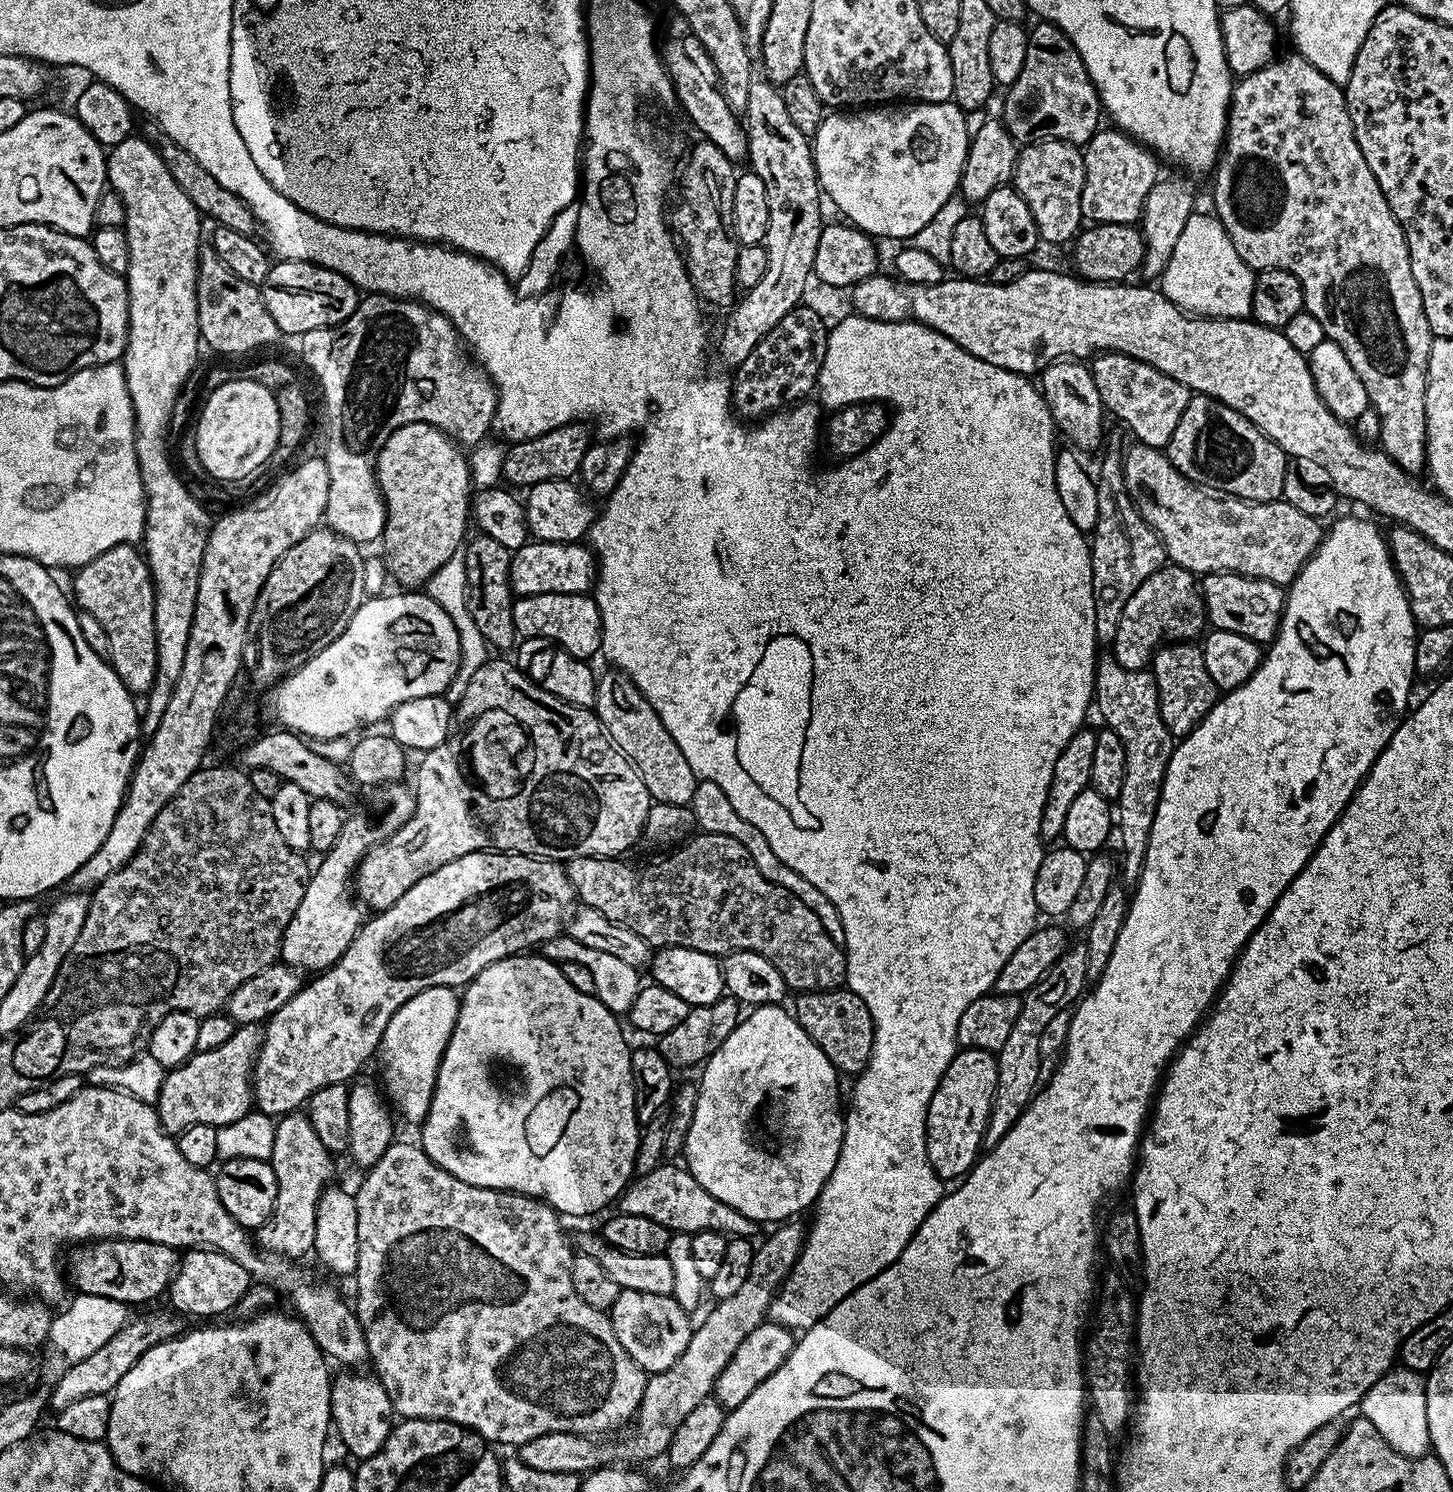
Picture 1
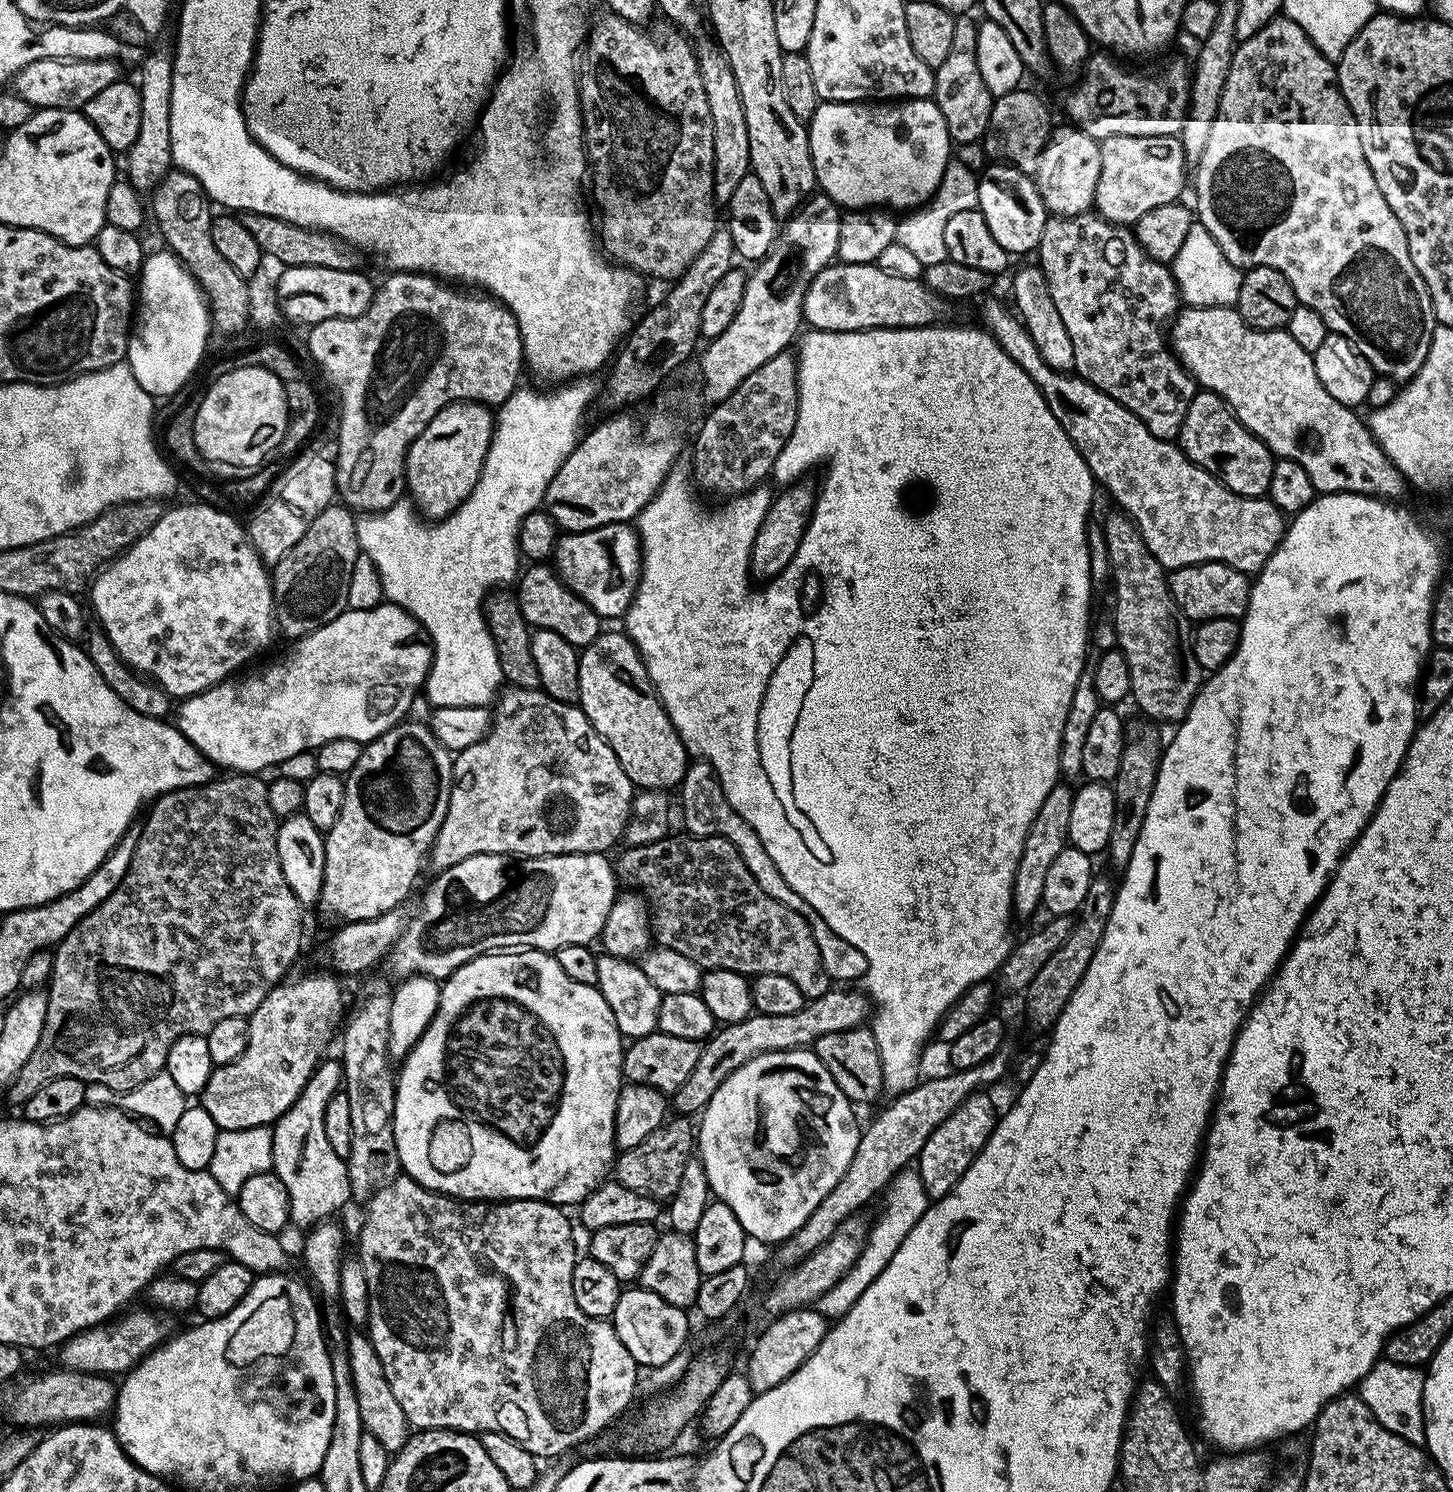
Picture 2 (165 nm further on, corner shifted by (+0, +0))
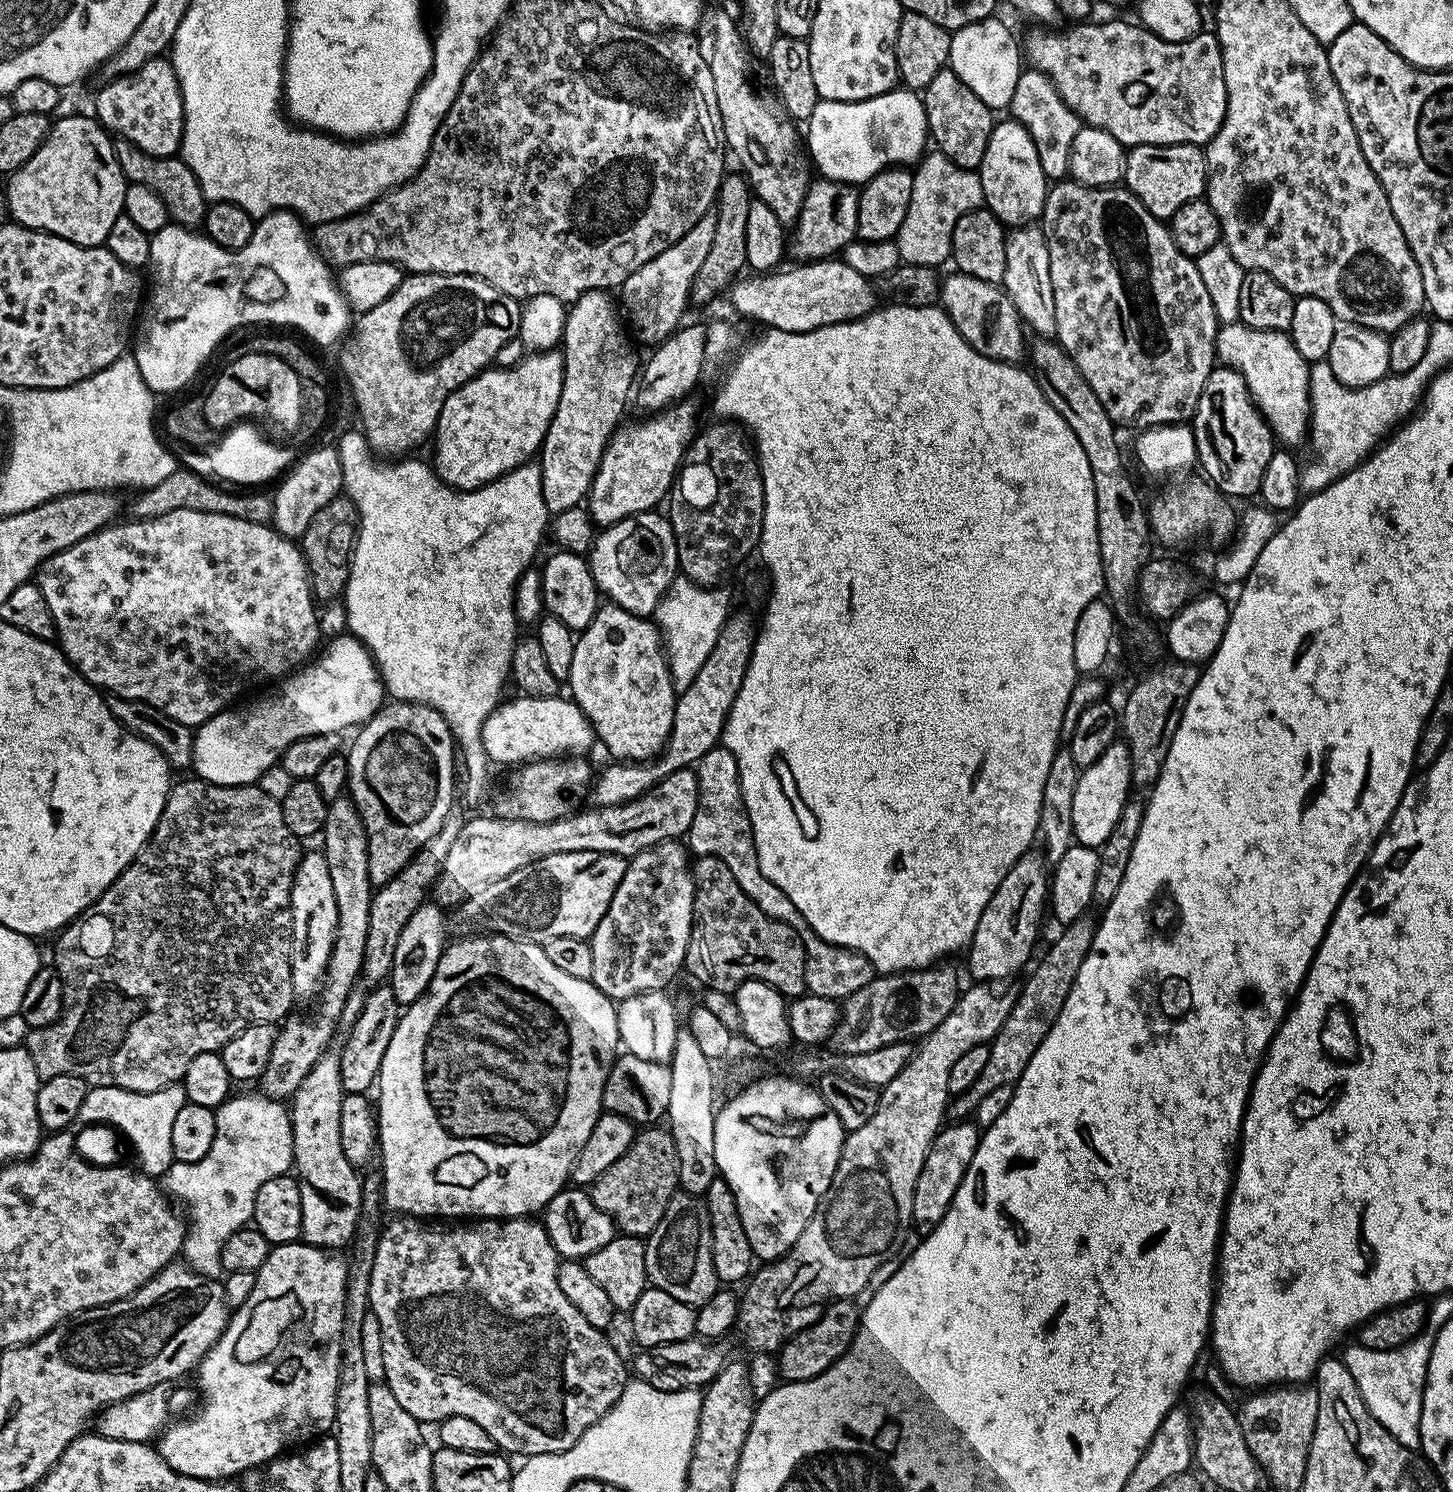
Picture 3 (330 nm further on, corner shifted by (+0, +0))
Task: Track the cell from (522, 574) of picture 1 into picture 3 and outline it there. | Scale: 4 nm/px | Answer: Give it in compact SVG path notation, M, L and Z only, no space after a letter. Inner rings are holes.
M656 510L640 512L607 525L592 541L592 550L586 556L597 589L622 610L645 618L655 613L680 567L672 523L667 515L658 513Z

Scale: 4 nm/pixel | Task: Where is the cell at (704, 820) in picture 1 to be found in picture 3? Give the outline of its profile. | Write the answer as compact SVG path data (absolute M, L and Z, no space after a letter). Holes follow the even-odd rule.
M723 746L706 750L702 758L694 765L698 778L698 810L694 814L694 822L690 822L690 830L686 834L686 848L693 857L716 856L726 866L730 866L730 874L746 890L746 894L770 918L789 924L802 938L804 949L808 951L806 958L806 986L814 996L830 998L842 1002L854 990L862 990L866 982L874 978L874 969L868 957L850 948L840 948L836 944L827 944L802 918L798 906L762 874L762 866L758 866L758 854L754 846L754 834L750 826L748 811L742 798L742 786L738 774L738 762L734 754Z

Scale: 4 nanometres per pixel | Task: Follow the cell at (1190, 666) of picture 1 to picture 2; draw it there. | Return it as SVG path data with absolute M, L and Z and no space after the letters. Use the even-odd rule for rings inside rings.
M1113 510L1112 513L1109 514L1108 517L1105 518L1105 520L1102 520L1102 527L1104 530L1104 537L1106 538L1106 550L1108 551L1108 557L1110 558L1110 581L1112 580L1112 588L1114 591L1116 591L1116 605L1112 608L1112 613L1110 613L1110 619L1112 621L1112 625L1116 628L1116 643L1118 645L1119 651L1124 653L1124 657L1126 658L1126 666L1130 666L1130 686L1132 687L1132 694L1131 699L1133 701L1136 700L1136 704L1138 707L1141 708L1143 715L1147 717L1147 719L1153 721L1153 722L1161 722L1160 720L1165 720L1166 723L1175 725L1177 722L1183 720L1185 714L1190 710L1190 706L1194 702L1194 698L1198 693L1200 693L1200 686L1202 683L1202 669L1198 666L1198 662L1194 658L1194 654L1192 653L1192 634L1194 631L1193 625L1190 623L1187 616L1184 616L1182 614L1182 610L1178 606L1178 602L1174 602L1174 598L1170 594L1170 586L1168 585L1168 572L1165 570L1164 567L1158 562L1158 558L1154 558L1154 554L1150 554L1150 546L1146 546L1146 542L1142 538L1142 534L1139 532L1139 530L1136 529L1136 524L1130 517L1127 516L1125 512L1121 512L1119 510Z

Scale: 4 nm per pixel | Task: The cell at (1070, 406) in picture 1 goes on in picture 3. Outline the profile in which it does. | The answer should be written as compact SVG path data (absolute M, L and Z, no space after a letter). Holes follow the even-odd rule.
M1016 226L1007 233L1006 274L1002 288L1018 310L1021 321L1031 331L1033 328L1037 337L1055 337L1054 286L1050 286L1050 250L1046 246L1043 227Z

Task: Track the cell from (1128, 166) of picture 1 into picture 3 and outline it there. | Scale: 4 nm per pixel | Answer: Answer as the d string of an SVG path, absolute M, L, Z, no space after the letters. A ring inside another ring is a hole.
M1133 144L1124 157L1123 187L1134 193L1158 219L1167 221L1186 202L1199 200L1208 186L1204 148L1194 144Z

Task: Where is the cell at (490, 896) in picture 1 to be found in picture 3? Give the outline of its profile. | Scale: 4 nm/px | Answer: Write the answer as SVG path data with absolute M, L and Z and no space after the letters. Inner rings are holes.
M571 852L570 854L550 854L514 874L506 874L502 882L493 882L478 894L455 909L456 924L464 934L495 934L508 936L511 940L526 940L543 946L550 938L563 936L591 937L598 922L610 908L614 892L622 880L625 857L605 852Z

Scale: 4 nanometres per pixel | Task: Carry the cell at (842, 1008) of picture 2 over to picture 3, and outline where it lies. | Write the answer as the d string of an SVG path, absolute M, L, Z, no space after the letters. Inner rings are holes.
M944 966L880 974L866 982L862 990L854 990L842 1001L842 1015L832 1032L831 1047L846 1056L866 1054L894 1042L916 1042L930 1035L954 1010L962 991L955 970L940 967Z

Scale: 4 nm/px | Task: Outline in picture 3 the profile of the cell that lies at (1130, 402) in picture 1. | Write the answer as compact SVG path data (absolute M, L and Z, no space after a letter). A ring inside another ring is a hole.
M1074 179L1057 180L1049 187L1048 197L1044 203L1042 227L1046 246L1050 250L1050 286L1054 286L1054 318L1056 319L1056 335L1064 352L1078 366L1082 378L1090 382L1090 390L1098 394L1098 402L1102 402L1102 410L1110 414L1112 423L1124 428L1161 428L1164 424L1188 424L1196 415L1198 398L1202 398L1202 386L1206 386L1206 378L1210 378L1212 369L1217 367L1216 332L1221 323L1216 319L1214 302L1210 302L1210 294L1202 283L1202 274L1198 274L1198 266L1193 257L1182 254L1174 242L1169 225L1158 219L1134 193L1123 186L1111 188L1087 188Z

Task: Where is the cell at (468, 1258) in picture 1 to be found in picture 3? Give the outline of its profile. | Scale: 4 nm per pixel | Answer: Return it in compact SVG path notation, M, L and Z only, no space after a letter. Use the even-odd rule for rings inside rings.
M392 1218L392 1221L384 1228L384 1233L379 1233L376 1242L376 1252L371 1257L371 1271L367 1273L368 1280L368 1304L371 1315L378 1318L378 1326L382 1326L382 1362L384 1363L384 1380L390 1390L394 1390L394 1398L398 1398L398 1402L409 1414L416 1420L427 1422L439 1422L450 1418L451 1416L461 1416L462 1418L470 1418L474 1422L478 1422L478 1426L482 1426L482 1430L486 1430L486 1434L490 1434L490 1438L494 1438L497 1449L503 1450L505 1453L513 1454L517 1452L520 1458L530 1456L541 1456L542 1454L554 1454L562 1450L570 1450L570 1446L574 1446L574 1442L578 1442L578 1438L582 1438L582 1434L586 1434L586 1430L590 1430L590 1426L594 1426L594 1422L601 1420L610 1409L618 1402L618 1398L622 1394L625 1384L630 1379L629 1369L626 1367L626 1360L620 1357L620 1352L607 1340L605 1333L599 1328L590 1326L590 1322L586 1322L586 1318L582 1318L582 1314L578 1314L578 1310L570 1302L570 1298L566 1298L566 1294L562 1294L562 1286L558 1286L558 1270L560 1269L562 1258L554 1250L554 1246L550 1242L550 1238L546 1234L543 1223L536 1218L480 1218L475 1222L456 1222L453 1228L444 1229L440 1222L429 1222L424 1218Z

